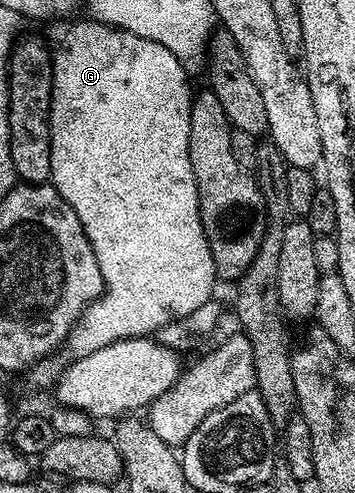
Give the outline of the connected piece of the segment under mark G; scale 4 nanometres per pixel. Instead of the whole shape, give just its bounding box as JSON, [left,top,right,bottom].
[48,18,218,359]

